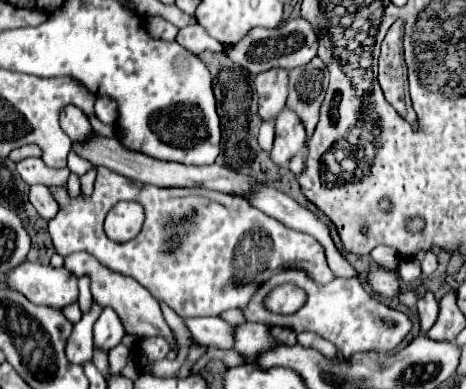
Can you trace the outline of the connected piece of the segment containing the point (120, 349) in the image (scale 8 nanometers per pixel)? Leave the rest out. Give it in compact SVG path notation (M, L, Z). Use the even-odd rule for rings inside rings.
M123 343L109 349L109 371L111 373L121 373L121 369L127 363L127 355L129 355L129 347L125 347Z

